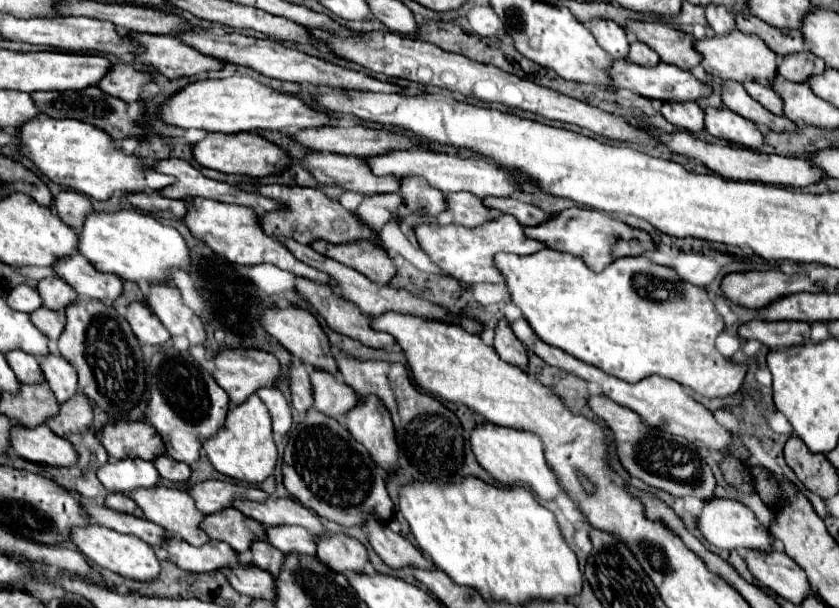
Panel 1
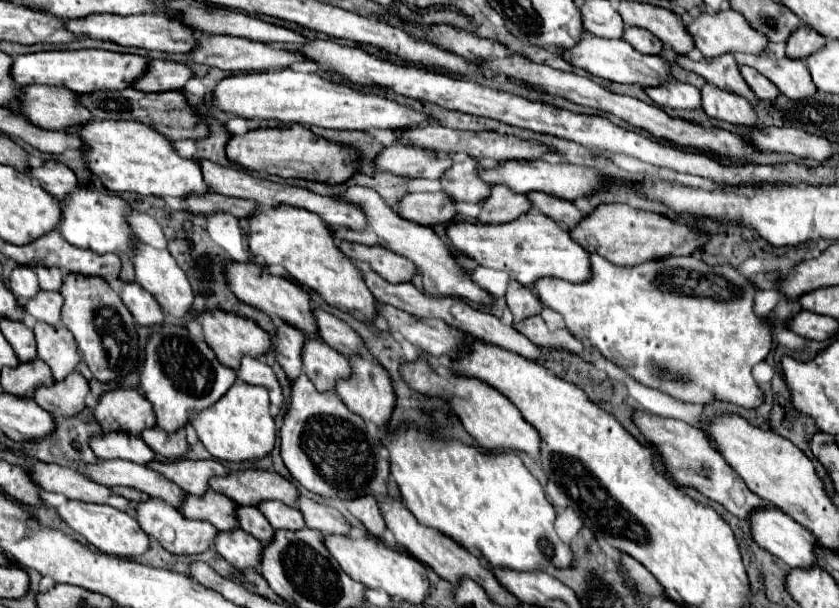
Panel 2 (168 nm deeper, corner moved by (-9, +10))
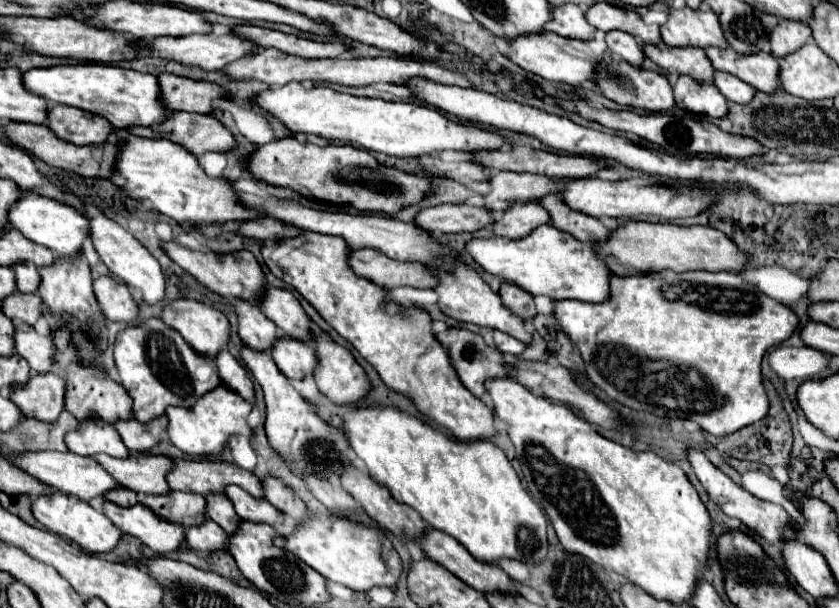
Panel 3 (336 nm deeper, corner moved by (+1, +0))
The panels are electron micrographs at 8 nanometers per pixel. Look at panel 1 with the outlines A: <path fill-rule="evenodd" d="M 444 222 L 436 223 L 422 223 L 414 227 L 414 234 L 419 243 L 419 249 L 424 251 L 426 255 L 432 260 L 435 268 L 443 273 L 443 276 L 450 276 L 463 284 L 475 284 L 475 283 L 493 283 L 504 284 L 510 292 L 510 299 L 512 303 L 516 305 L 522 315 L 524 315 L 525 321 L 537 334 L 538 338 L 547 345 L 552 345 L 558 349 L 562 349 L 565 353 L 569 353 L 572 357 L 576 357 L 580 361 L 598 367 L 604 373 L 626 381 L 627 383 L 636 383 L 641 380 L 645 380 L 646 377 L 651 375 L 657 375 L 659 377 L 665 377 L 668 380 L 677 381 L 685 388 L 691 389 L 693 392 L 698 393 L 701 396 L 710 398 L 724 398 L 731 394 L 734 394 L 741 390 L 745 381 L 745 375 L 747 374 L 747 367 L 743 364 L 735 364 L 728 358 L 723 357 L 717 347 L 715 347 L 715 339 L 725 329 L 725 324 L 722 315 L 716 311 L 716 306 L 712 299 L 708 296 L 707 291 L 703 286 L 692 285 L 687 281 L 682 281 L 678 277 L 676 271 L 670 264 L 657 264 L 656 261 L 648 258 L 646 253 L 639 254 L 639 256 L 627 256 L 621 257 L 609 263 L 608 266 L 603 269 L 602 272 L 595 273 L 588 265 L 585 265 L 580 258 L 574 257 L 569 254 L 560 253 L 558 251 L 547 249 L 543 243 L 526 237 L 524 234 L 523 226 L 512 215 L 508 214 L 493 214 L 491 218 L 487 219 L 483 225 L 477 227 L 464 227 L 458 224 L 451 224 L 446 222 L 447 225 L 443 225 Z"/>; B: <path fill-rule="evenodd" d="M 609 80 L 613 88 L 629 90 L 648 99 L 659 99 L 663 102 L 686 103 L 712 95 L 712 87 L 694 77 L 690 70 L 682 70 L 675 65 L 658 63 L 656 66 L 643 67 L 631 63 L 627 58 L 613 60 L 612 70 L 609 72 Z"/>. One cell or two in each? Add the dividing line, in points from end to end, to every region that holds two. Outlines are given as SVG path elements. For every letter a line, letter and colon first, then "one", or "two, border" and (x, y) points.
A: two, border (545, 247), (524, 255), (498, 252), (492, 260), (502, 277), (502, 282)
B: one

